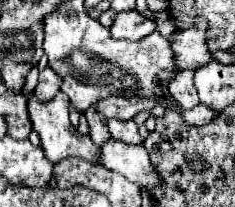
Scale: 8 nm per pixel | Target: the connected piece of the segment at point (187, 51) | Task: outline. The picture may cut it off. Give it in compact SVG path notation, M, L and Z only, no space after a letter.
M197 19L197 27L191 27L189 31L175 31L171 49L179 69L195 69L209 63L213 57L205 43L205 19Z

